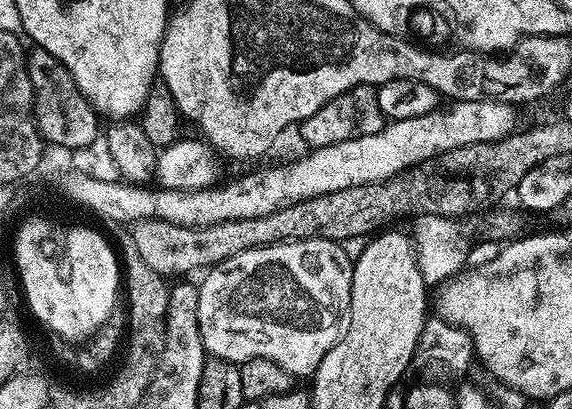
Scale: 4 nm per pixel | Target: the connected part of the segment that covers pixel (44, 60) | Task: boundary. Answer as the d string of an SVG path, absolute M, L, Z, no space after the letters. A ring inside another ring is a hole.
M35 49L27 55L27 72L35 94L35 121L39 124L39 134L48 144L55 147L67 147L68 152L81 149L81 145L89 145L101 134L100 116L91 102L77 89L69 69L53 53Z

